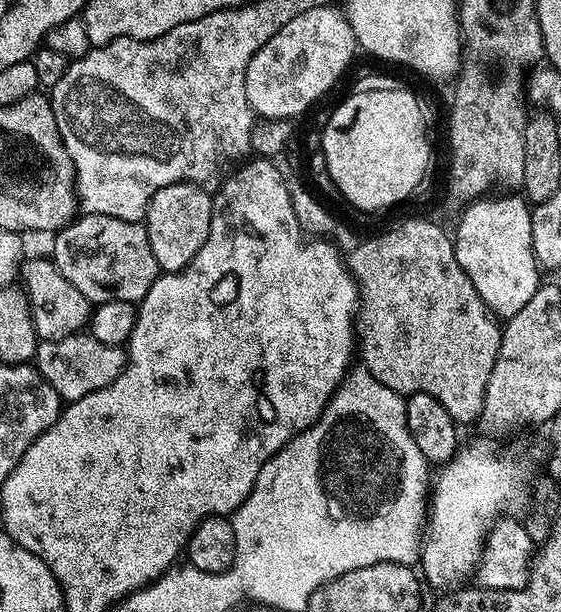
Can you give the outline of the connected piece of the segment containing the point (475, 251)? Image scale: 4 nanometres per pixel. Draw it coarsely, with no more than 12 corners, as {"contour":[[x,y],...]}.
{"contour":[[499,193],[462,208],[455,256],[506,321],[541,286],[531,207]]}

